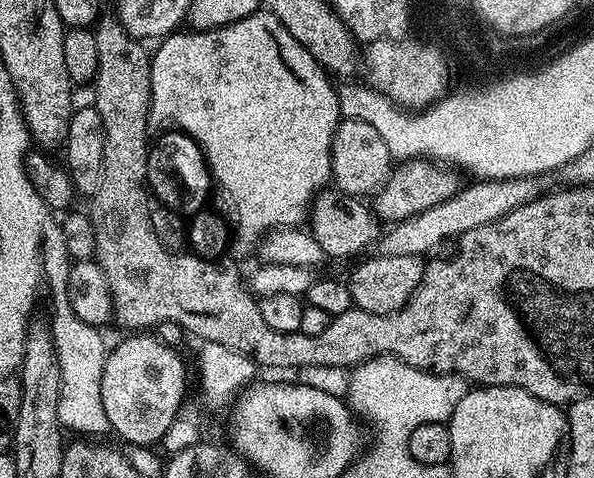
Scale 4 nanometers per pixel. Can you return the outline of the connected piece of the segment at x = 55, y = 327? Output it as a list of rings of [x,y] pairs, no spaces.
[[[60,302],[57,306],[56,317],[50,320],[50,327],[62,370],[62,394],[58,402],[61,425],[65,429],[73,428],[84,438],[100,438],[103,432],[111,433],[110,418],[106,418],[106,406],[102,406],[102,370],[106,347],[100,337],[101,329],[79,320],[66,302]]]

